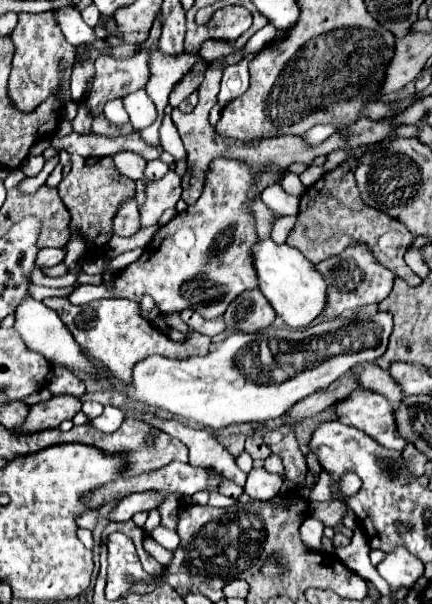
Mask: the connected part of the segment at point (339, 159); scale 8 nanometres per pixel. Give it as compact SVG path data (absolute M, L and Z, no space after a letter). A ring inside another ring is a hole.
M344 150L330 152L330 154L326 156L326 162L324 162L324 172L322 172L322 174L326 174L326 172L334 170L334 168L336 168L336 166L340 166L344 160L346 160L346 154L344 154Z

